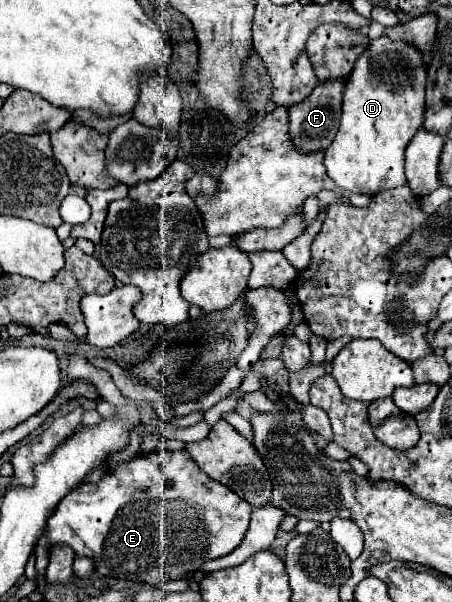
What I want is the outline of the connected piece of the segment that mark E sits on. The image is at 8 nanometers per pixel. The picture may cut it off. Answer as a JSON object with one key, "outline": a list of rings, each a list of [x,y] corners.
{"outline":[[[156,451],[118,465],[98,483],[84,483],[68,493],[48,519],[48,543],[50,547],[66,545],[76,555],[92,559],[104,577],[160,585],[184,579],[200,571],[204,561],[234,551],[248,531],[252,511],[254,507],[248,501],[212,481],[186,451]]]}

